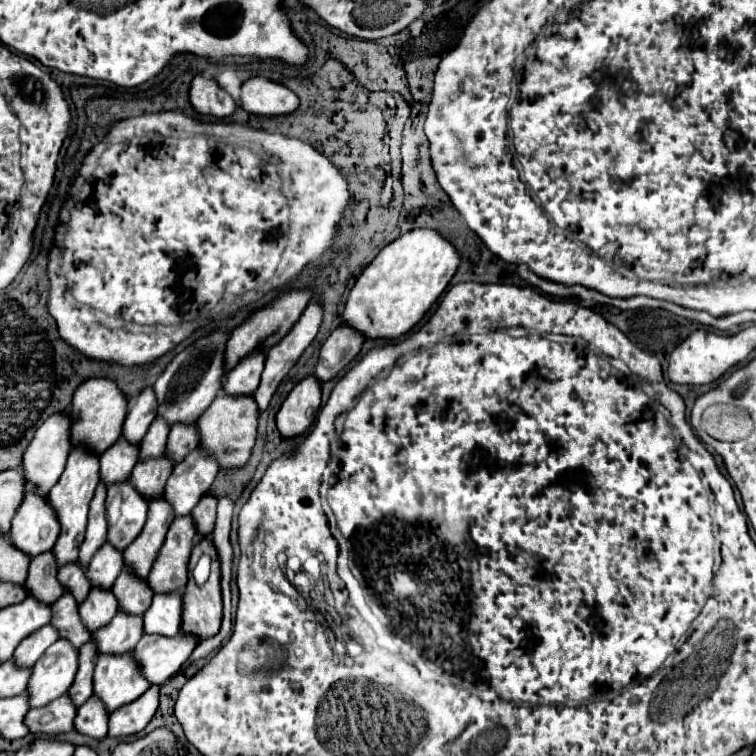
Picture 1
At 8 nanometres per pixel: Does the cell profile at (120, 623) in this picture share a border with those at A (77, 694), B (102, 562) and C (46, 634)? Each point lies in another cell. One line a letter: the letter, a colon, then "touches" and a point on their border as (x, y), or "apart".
A: touches (95, 646)
B: apart
C: apart

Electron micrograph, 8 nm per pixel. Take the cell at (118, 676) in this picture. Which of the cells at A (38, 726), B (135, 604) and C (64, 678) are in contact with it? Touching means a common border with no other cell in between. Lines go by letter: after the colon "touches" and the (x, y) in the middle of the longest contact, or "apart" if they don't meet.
A: apart
B: apart
C: apart

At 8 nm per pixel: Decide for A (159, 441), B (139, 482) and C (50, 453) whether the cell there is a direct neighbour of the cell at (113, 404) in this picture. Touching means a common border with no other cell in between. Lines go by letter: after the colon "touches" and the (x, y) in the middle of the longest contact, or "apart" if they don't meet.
A: apart
B: apart
C: touches (69, 429)

